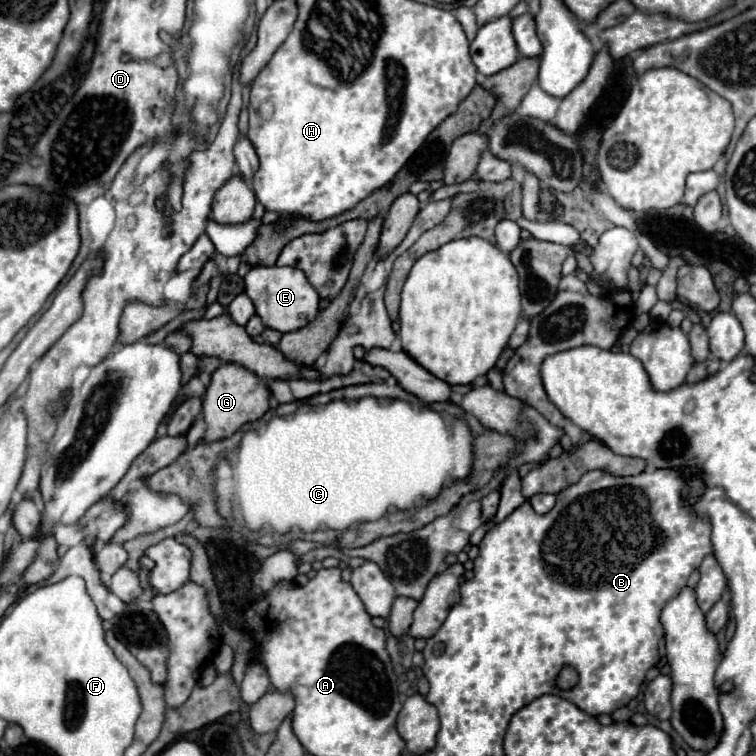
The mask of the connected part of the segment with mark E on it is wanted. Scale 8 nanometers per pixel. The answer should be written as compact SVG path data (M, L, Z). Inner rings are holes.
M252 267L246 277L246 295L252 299L256 315L262 319L264 327L276 329L280 333L292 333L308 325L318 315L320 297L314 287L304 279L302 271L294 267Z

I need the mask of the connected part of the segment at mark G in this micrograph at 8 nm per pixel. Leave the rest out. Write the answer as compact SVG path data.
M222 363L212 373L210 385L206 389L206 395L202 399L202 419L204 419L204 435L202 441L220 441L230 435L234 435L242 425L250 421L258 421L266 411L264 411L264 395L266 395L266 411L270 407L270 391L266 383L250 373L248 369L236 365L236 363Z

